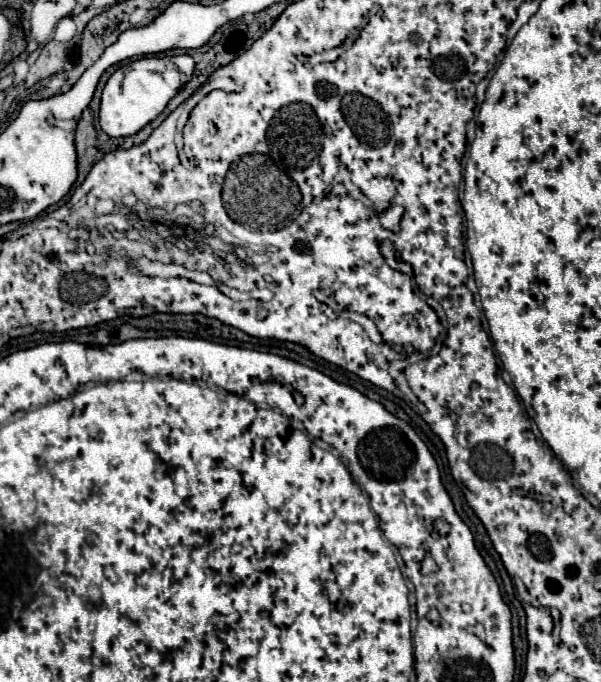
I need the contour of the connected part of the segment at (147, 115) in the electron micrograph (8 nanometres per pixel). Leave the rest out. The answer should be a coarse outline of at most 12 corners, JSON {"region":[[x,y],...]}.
{"region":[[142,57],[104,85],[100,127],[128,137],[192,79],[194,57]]}

